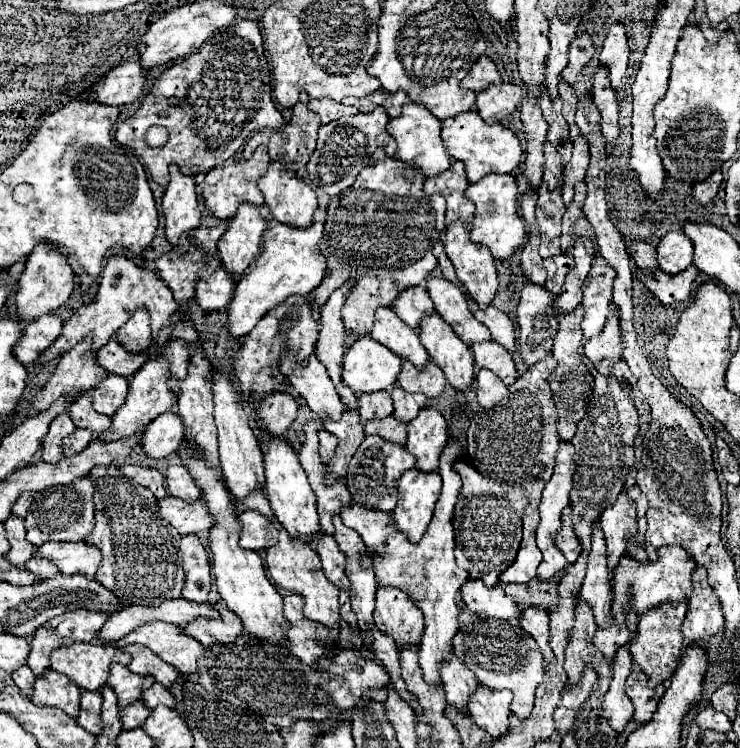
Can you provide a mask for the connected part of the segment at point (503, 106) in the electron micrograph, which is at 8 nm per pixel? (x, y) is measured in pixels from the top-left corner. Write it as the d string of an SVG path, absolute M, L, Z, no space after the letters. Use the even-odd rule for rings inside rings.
M498 84L488 86L484 92L476 94L476 110L484 122L496 124L502 116L508 116L516 110L524 96L524 90L516 84Z

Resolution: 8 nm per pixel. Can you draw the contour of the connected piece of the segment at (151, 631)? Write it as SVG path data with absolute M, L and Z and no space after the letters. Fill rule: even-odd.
M148 622L140 628L132 630L124 640L110 644L116 648L124 648L128 644L142 644L150 648L156 656L160 656L166 664L178 668L184 674L192 674L198 670L198 660L206 656L204 646L186 636L180 626L166 622Z

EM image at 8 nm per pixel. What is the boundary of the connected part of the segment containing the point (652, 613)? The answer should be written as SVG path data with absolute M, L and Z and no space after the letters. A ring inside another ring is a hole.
M666 602L658 608L650 608L648 612L644 612L644 616L638 622L638 638L636 638L636 642L630 644L628 650L634 658L634 662L650 676L648 686L652 686L652 688L664 684L676 672L676 668L680 664L680 656L682 656L680 624L684 620L684 614L686 614L686 606L682 602L676 604L676 608Z

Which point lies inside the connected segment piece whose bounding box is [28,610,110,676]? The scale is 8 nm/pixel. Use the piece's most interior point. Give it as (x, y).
(79, 625)

